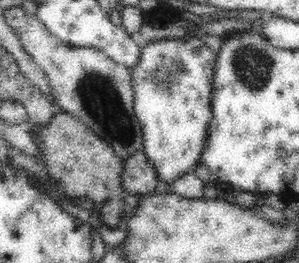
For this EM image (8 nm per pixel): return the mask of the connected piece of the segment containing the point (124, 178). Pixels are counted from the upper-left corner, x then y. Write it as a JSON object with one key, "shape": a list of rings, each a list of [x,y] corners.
{"shape":[[[143,151],[124,158],[124,173],[120,175],[120,180],[127,193],[137,195],[153,193],[159,182],[155,168]]]}

